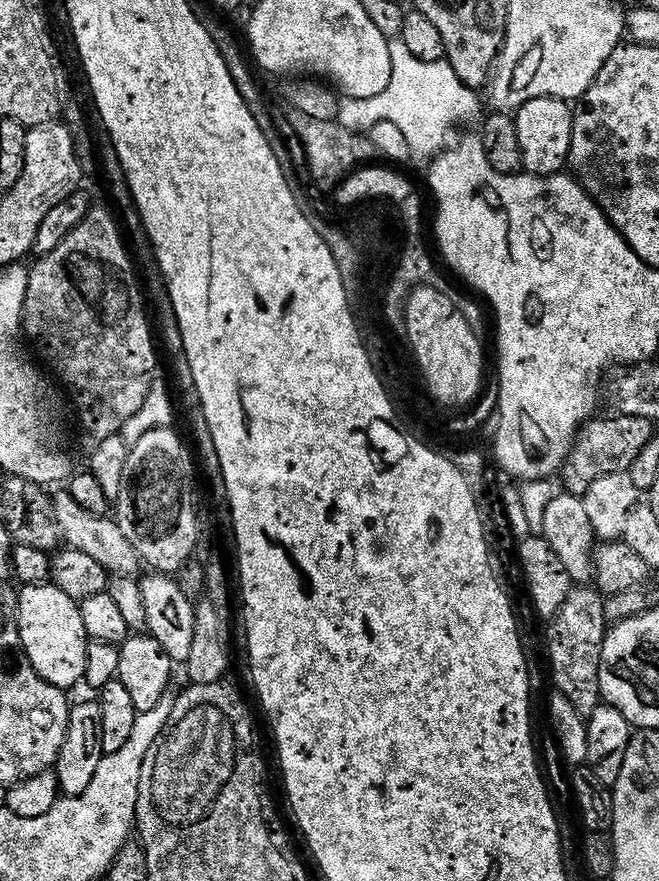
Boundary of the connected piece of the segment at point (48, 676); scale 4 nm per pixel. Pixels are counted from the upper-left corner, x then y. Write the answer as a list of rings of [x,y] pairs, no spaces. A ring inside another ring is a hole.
[[[34,584],[23,589],[18,596],[19,612],[17,614],[17,626],[19,628],[18,644],[24,647],[24,652],[28,655],[28,660],[32,663],[31,671],[46,683],[52,684],[59,690],[67,690],[77,683],[83,681],[84,670],[86,668],[86,658],[88,657],[88,646],[90,637],[84,628],[80,605],[77,601],[71,600],[66,594],[62,594],[54,584]]]

